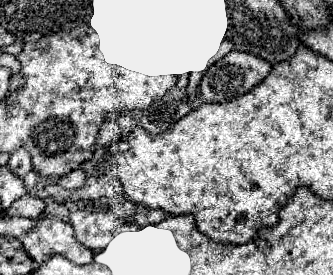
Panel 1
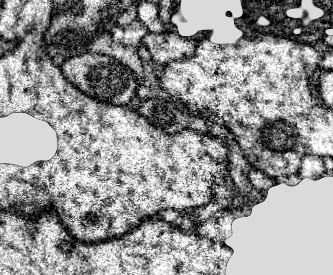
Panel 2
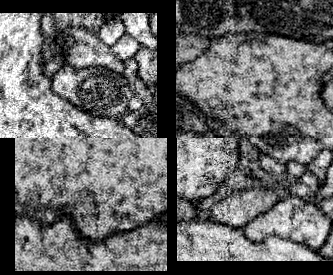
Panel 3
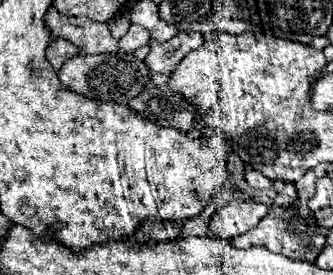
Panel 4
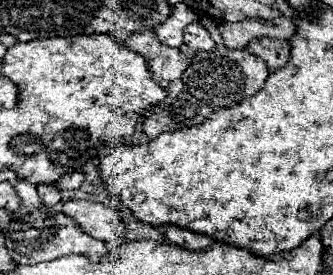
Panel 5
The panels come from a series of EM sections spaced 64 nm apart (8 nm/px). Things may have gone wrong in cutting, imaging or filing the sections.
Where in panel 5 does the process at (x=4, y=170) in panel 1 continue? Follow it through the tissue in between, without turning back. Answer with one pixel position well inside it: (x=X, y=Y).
(x=2, y=195)

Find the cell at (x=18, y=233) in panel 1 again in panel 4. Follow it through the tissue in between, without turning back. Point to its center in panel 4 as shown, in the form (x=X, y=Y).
(x=327, y=218)

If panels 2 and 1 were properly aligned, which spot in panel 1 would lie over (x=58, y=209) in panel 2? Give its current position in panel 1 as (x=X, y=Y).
(x=274, y=209)

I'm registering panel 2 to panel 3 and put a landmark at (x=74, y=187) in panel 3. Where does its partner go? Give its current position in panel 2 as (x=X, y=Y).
(x=59, y=191)

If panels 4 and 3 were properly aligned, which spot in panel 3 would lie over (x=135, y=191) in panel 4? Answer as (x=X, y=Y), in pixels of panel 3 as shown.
(x=157, y=188)

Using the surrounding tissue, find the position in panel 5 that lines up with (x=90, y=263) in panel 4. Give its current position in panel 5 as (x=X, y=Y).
(x=242, y=261)

